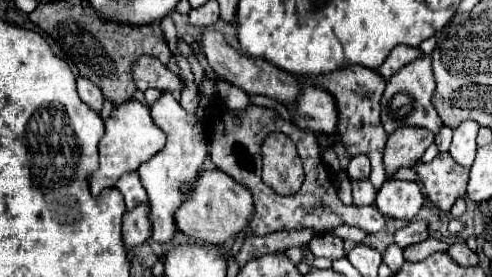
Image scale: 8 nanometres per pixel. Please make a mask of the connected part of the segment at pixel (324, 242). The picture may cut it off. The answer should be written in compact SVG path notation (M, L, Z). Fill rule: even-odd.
M318 234L310 240L310 250L314 256L322 256L328 260L340 260L346 258L346 250L344 250L344 242L340 238L334 238L332 234Z

